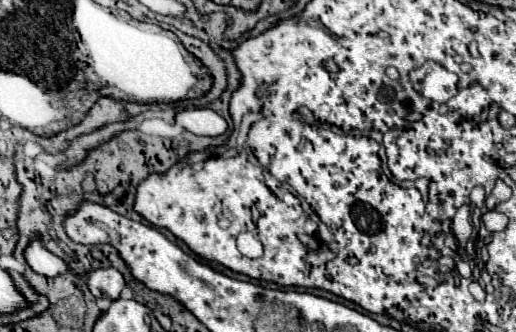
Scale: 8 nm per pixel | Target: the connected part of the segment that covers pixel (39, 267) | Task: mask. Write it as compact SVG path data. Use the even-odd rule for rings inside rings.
M32 237L24 249L24 259L32 271L40 275L52 275L52 253L44 247L42 237Z

